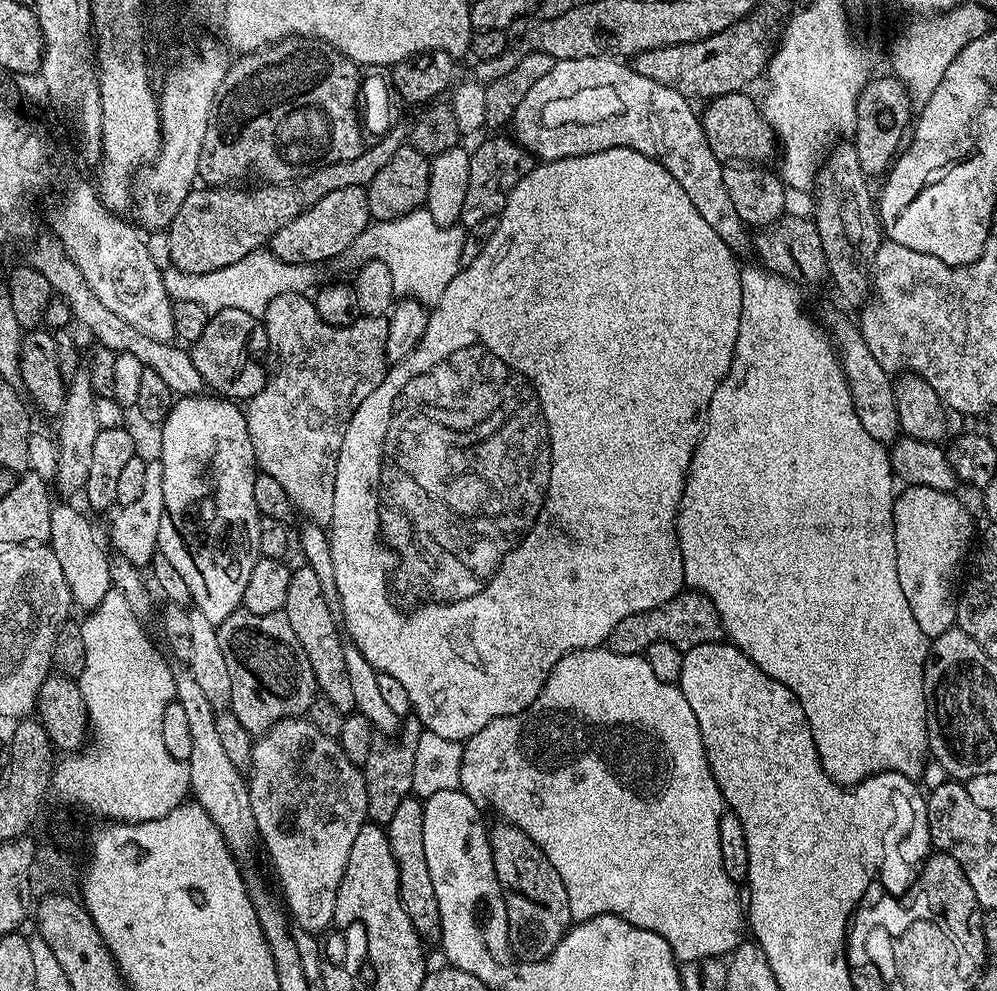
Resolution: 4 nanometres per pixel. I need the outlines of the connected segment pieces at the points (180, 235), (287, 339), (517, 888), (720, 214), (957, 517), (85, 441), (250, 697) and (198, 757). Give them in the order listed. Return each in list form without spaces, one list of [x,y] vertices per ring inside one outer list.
[[[394,126],[387,134],[365,146],[358,158],[321,163],[307,176],[301,176],[298,182],[268,184],[249,192],[243,192],[240,186],[193,187],[166,229],[171,267],[186,274],[210,274],[210,270],[222,270],[222,266],[230,266],[251,252],[261,251],[271,241],[273,232],[298,218],[305,208],[314,206],[318,198],[326,198],[326,194],[342,190],[342,186],[367,186],[374,174],[394,158],[405,140],[405,129],[403,132],[400,126]]]
[[[283,292],[278,294],[268,303],[268,309],[264,311],[262,317],[262,327],[268,339],[268,351],[266,353],[266,375],[262,390],[254,394],[252,399],[247,401],[246,415],[248,417],[248,429],[250,430],[250,442],[254,446],[256,463],[259,471],[270,474],[270,478],[277,480],[282,485],[282,490],[290,498],[293,509],[300,512],[305,517],[305,521],[321,526],[331,525],[334,518],[334,478],[338,470],[338,454],[342,450],[342,438],[346,434],[346,426],[350,426],[350,418],[354,418],[354,410],[374,394],[380,385],[376,381],[376,314],[364,314],[353,319],[347,324],[328,324],[318,314],[315,303],[311,299],[307,300],[304,292]]]
[[[496,822],[496,825],[488,828],[488,841],[492,851],[494,874],[498,878],[498,886],[502,890],[502,898],[506,906],[508,945],[512,947],[513,957],[521,962],[544,960],[560,945],[562,938],[574,923],[566,886],[562,886],[562,878],[558,878],[558,870],[550,866],[542,849],[518,826],[507,822]]]
[[[591,56],[577,60],[557,60],[552,65],[550,74],[545,74],[539,82],[526,93],[518,110],[513,114],[510,128],[513,128],[514,139],[537,161],[565,160],[571,156],[598,154],[611,148],[629,148],[638,154],[646,154],[672,175],[674,182],[686,190],[690,202],[698,209],[698,214],[706,218],[706,223],[714,229],[714,234],[726,242],[726,246],[737,258],[744,258],[754,248],[754,240],[750,235],[749,225],[738,218],[738,210],[734,210],[734,201],[726,190],[722,161],[710,150],[706,142],[704,127],[700,125],[700,116],[693,105],[682,94],[654,82],[650,78],[642,78],[627,63],[607,56]]]
[[[917,484],[905,487],[905,492],[895,497],[892,502],[892,517],[894,518],[894,542],[896,543],[896,557],[898,558],[898,582],[902,582],[902,594],[906,594],[906,602],[914,614],[914,622],[918,622],[918,630],[929,638],[938,634],[946,634],[956,623],[956,602],[958,599],[958,580],[956,575],[960,572],[960,563],[964,560],[964,551],[968,548],[968,543],[972,540],[972,516],[964,509],[962,501],[952,492],[934,490],[930,486],[918,486]]]
[[[87,371],[74,373],[67,381],[64,405],[58,417],[54,439],[57,450],[57,470],[54,484],[57,484],[66,495],[72,496],[83,493],[86,486],[86,477],[90,475],[90,461],[94,458],[94,438],[98,438],[102,421],[96,417],[97,394],[92,389],[92,382]]]
[[[237,610],[220,623],[216,633],[218,646],[222,646],[222,658],[226,658],[226,666],[230,669],[230,711],[248,732],[263,734],[280,720],[300,718],[307,713],[312,700],[318,696],[316,679],[310,658],[306,658],[306,650],[302,650],[302,642],[298,642],[286,617],[278,612],[250,614]]]
[[[187,670],[175,673],[176,695],[175,703],[182,706],[186,713],[186,719],[190,725],[191,749],[187,766],[190,770],[190,792],[195,803],[210,814],[211,821],[218,826],[229,850],[233,856],[243,858],[252,848],[252,844],[258,838],[257,822],[254,820],[254,810],[250,806],[248,797],[248,786],[241,769],[235,768],[230,762],[230,757],[225,753],[218,739],[218,728],[216,726],[216,713],[212,704],[202,694],[198,682]]]

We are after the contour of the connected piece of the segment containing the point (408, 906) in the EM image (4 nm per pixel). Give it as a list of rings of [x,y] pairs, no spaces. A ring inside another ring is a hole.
[[[409,794],[405,800],[398,802],[398,810],[394,810],[394,818],[390,818],[386,831],[390,842],[390,854],[394,854],[394,862],[398,866],[398,894],[402,910],[406,910],[406,918],[410,918],[418,935],[422,938],[436,938],[440,935],[438,898],[434,894],[434,881],[430,879],[430,869],[426,867],[426,846],[422,843],[423,817],[423,803],[415,795]]]

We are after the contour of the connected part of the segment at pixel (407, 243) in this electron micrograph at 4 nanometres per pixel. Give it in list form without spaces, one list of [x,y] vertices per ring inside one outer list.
[[[424,206],[398,218],[394,224],[396,228],[400,228],[400,245],[396,248],[394,241],[386,241],[382,258],[390,266],[396,296],[418,300],[425,306],[436,304],[438,298],[442,298],[446,286],[450,286],[450,282],[454,282],[454,278],[460,273],[465,229],[460,226],[438,226],[438,222],[430,218],[428,209]]]

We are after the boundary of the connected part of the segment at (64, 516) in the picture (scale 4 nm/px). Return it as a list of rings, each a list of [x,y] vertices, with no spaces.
[[[55,503],[50,514],[48,545],[62,567],[73,605],[84,612],[97,608],[102,598],[112,590],[112,562],[100,548],[91,522],[76,507]]]

